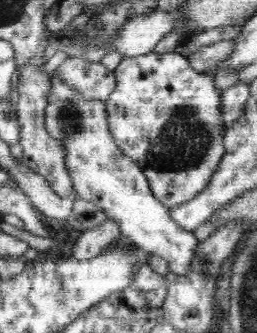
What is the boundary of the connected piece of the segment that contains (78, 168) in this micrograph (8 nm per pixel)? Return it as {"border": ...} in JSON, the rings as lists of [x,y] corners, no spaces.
{"border":[[[54,72],[49,74],[49,83],[45,129],[62,145],[65,154],[63,163],[72,179],[74,196],[101,208],[109,220],[119,224],[122,237],[129,238],[145,253],[164,258],[172,273],[177,276],[190,274],[199,241],[193,232],[174,222],[168,212],[169,207],[154,196],[140,167],[118,147],[108,127],[106,103],[98,99],[86,99],[76,87],[62,81]]]}

